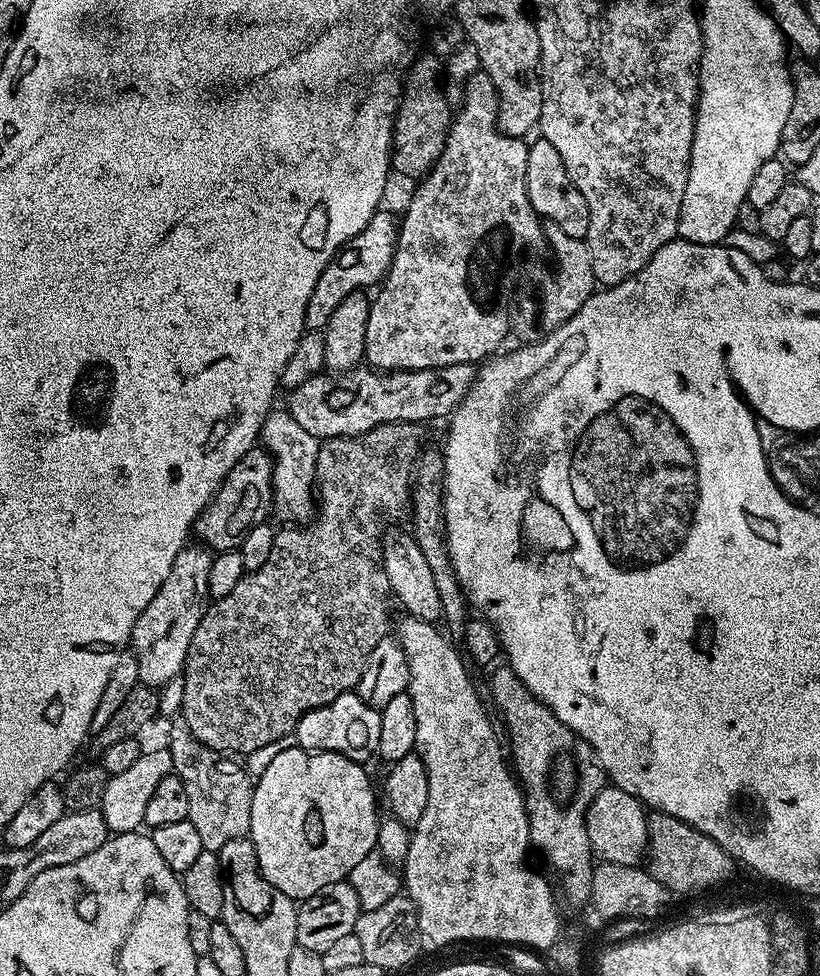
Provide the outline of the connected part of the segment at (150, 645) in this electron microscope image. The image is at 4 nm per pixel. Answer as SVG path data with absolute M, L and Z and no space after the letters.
M186 546L178 554L170 574L166 574L166 582L162 582L158 594L154 594L150 606L142 610L132 631L130 648L138 658L140 683L153 690L160 690L163 684L170 683L175 676L177 679L183 673L194 630L198 630L198 622L202 622L209 599L213 553L203 546L192 547Z

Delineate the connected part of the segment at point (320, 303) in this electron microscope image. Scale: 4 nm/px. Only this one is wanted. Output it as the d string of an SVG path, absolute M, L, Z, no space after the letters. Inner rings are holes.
M377 210L368 225L354 239L349 240L339 252L330 267L322 270L318 282L314 286L314 294L310 294L310 302L306 302L304 327L308 330L322 330L334 310L344 301L355 297L355 292L368 288L371 284L379 285L388 275L392 260L396 257L396 246L400 239L400 224L385 210Z

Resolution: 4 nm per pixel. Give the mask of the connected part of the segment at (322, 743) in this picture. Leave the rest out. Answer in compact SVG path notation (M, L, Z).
M355 691L344 692L334 702L310 710L296 724L295 736L299 747L309 752L336 752L347 760L368 762L378 753L378 734L382 718L377 709L366 706Z

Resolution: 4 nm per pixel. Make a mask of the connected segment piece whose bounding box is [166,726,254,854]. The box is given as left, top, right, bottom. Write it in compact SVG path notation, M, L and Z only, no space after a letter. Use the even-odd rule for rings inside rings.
M183 726L173 730L166 747L172 754L175 775L179 776L182 786L186 786L186 798L190 802L187 819L201 835L204 851L218 854L226 842L245 839L250 833L250 806L254 787L253 777L248 775L245 765L231 755L207 748Z

